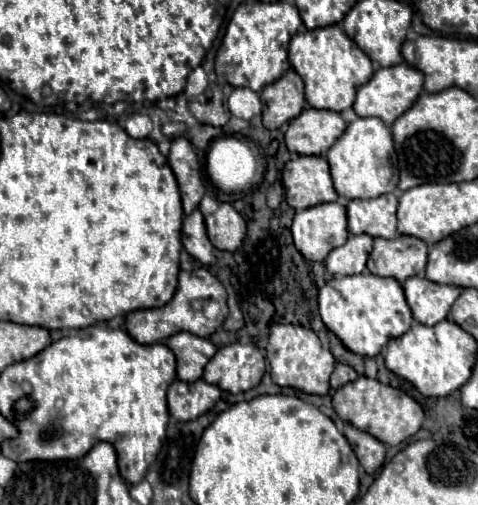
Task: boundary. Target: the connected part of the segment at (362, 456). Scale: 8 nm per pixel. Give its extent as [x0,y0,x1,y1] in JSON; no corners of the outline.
[344,424,386,474]

